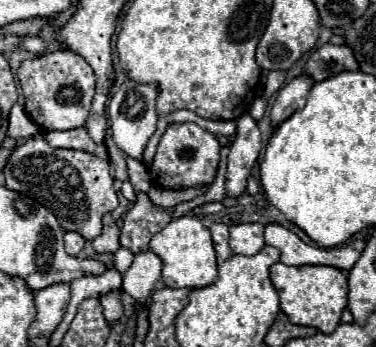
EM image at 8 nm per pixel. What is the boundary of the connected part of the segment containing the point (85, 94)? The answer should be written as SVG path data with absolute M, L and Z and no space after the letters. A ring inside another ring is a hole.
M59 50L23 60L17 76L25 96L25 112L43 132L71 130L87 122L87 114L95 94L95 74L79 54L71 50Z

